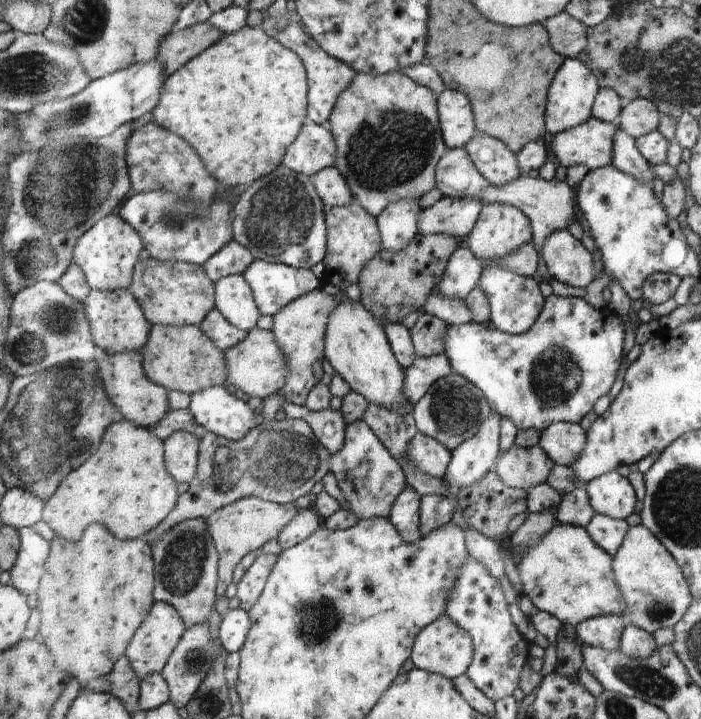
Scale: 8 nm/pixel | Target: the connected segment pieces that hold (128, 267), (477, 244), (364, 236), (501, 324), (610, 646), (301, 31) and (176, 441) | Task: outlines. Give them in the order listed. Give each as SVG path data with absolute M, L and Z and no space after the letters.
M108 214L94 224L82 237L75 248L76 264L82 269L88 286L98 290L126 290L132 282L132 268L138 262L142 250L141 235L131 223L115 214Z
M496 202L496 204L483 205L479 220L464 243L479 259L496 260L496 258L502 258L506 254L520 250L528 245L528 242L532 243L532 238L534 238L532 222L528 220L527 215L515 206Z
M356 200L352 204L327 208L324 216L326 223L326 256L324 256L324 276L321 281L333 284L346 292L348 286L359 282L363 269L383 248L382 235L379 233L378 218L368 214Z
M500 266L483 268L479 284L491 305L490 322L504 333L519 335L526 333L539 318L540 310L545 308L544 296L539 282L534 277L524 277Z
M598 616L580 622L574 630L584 645L609 651L620 650L623 630L626 628L623 620L622 616Z
M295 11L291 12L291 22L285 30L274 30L270 34L278 43L282 43L285 47L295 51L303 60L304 66L307 67L308 86L310 87L308 118L312 123L326 125L326 122L331 118L338 96L350 86L350 82L354 80L356 70L348 66L347 63L340 62L340 59L332 58L332 54L328 54L328 51L325 51L323 47L316 43L303 27L301 17Z
M188 431L173 432L164 439L164 462L176 482L190 484L198 472L199 439Z

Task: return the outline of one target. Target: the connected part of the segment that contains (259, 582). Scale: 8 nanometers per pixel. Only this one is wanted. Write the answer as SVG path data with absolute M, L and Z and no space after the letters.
M263 554L258 555L254 560L252 566L246 570L244 576L237 584L238 600L240 600L239 607L248 612L256 602L266 584L266 580L276 564L278 555Z

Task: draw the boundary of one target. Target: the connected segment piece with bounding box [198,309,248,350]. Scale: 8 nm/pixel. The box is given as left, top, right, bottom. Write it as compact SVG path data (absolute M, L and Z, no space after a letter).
M218 309L211 310L198 327L220 350L228 350L248 336L248 330L230 324Z

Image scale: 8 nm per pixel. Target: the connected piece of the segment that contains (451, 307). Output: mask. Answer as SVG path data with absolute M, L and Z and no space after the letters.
M438 292L432 294L432 298L428 298L424 310L436 318L443 319L450 326L472 323L471 310L463 300L438 296Z

